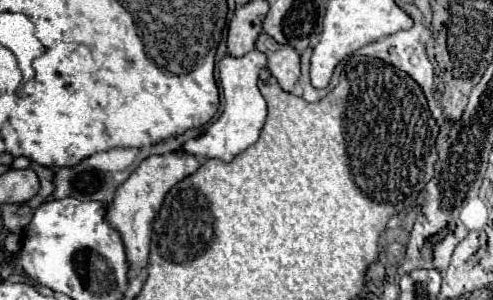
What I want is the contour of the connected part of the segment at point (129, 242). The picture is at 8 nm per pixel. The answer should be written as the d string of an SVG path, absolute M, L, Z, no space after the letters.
M170 152L164 156L150 156L150 158L142 160L142 164L132 172L132 176L122 186L118 186L114 200L106 210L106 222L114 230L118 230L122 236L122 244L124 244L126 260L128 260L128 282L132 282L146 268L152 222L154 222L156 214L160 212L164 196L180 180L194 174L194 170L198 170L198 166L200 166L200 162L190 154Z

